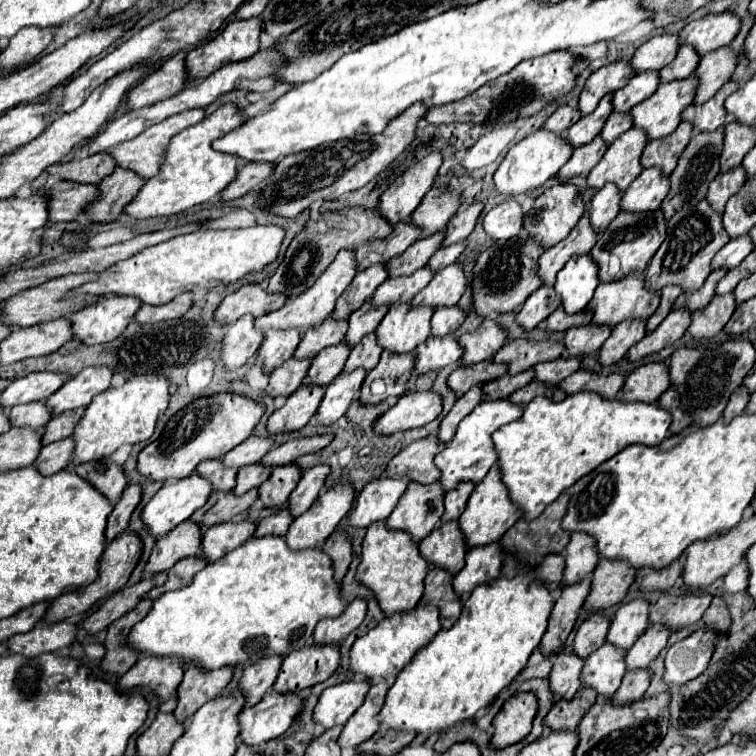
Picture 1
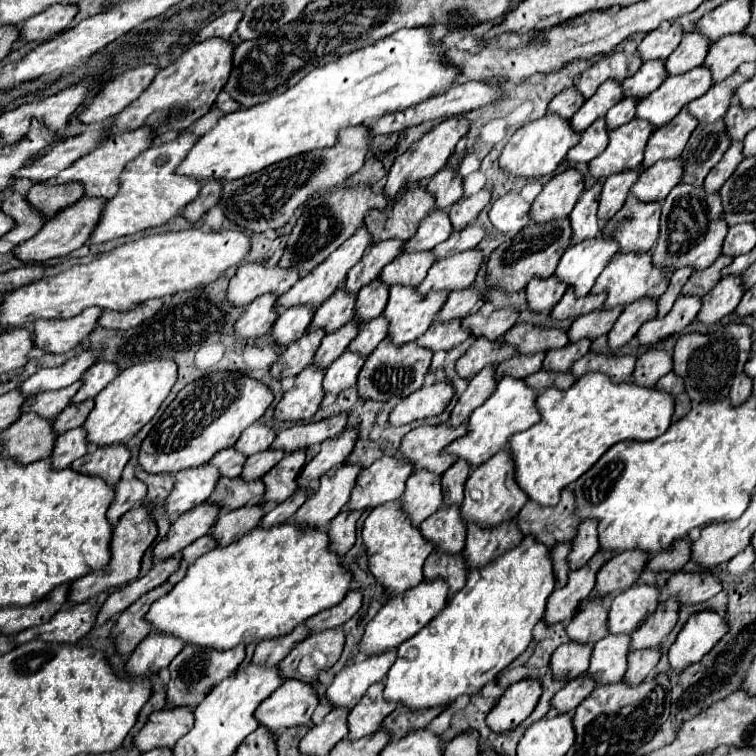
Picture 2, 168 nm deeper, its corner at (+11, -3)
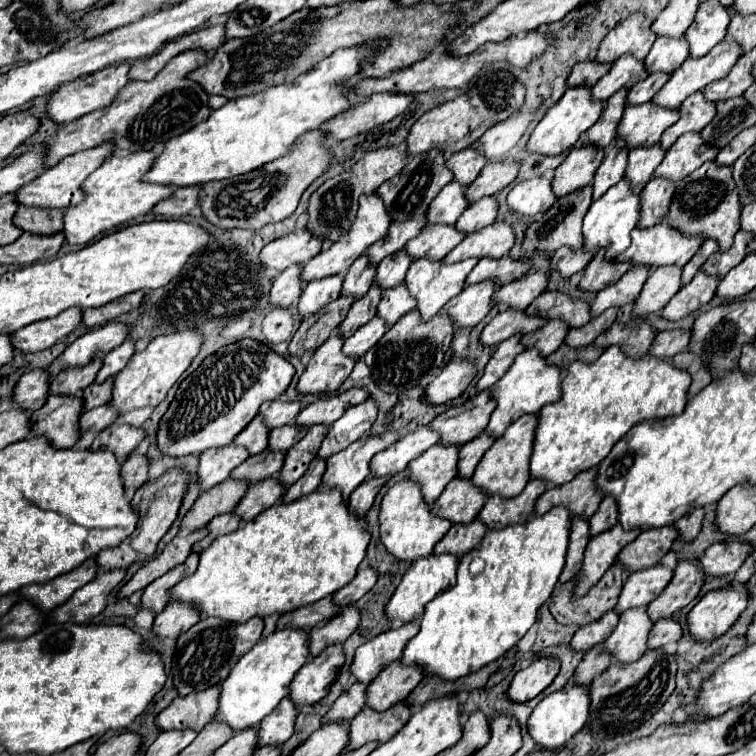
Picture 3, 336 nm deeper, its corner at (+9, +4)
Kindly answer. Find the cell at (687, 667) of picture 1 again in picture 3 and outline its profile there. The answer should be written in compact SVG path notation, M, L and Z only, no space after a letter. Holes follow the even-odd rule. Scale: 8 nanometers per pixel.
M745 586L721 588L707 592L687 614L687 630L695 642L717 640L747 606Z

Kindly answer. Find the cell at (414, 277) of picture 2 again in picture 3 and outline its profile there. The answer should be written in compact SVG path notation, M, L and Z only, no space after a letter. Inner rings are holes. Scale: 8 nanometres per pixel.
M425 226L417 238L405 244L405 252L413 260L423 256L427 256L427 260L443 260L463 238L465 236L455 226Z

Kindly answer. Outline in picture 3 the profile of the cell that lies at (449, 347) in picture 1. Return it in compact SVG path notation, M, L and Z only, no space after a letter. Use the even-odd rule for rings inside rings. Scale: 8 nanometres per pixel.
M481 282L475 286L463 288L459 296L451 298L445 304L443 312L451 318L455 328L473 328L491 310L493 290L495 290L493 282Z

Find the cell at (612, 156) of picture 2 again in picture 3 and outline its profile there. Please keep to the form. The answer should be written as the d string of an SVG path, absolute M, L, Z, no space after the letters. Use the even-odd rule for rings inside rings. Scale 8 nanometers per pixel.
M653 102L627 106L617 126L615 140L623 140L627 148L657 144L663 130L679 120L679 110L667 110Z

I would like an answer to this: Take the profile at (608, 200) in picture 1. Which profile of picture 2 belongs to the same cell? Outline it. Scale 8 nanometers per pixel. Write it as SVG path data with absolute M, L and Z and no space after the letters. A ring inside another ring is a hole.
M641 167L633 171L621 171L605 179L601 199L599 199L599 219L611 219L625 203L631 187L641 175Z

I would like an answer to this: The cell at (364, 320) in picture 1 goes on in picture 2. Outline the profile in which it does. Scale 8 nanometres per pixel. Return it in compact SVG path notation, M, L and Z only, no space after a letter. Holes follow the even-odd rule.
M373 279L369 285L365 285L359 291L355 317L361 323L365 323L369 319L375 319L377 315L383 313L385 305L387 305L387 299L389 299L389 285L385 285L381 279Z

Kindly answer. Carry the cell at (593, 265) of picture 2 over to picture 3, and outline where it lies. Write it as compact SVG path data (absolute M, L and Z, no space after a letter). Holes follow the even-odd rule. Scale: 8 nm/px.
M621 180L619 184L611 186L609 192L605 196L601 196L599 200L595 200L583 220L583 238L585 238L585 248L593 250L593 252L607 252L607 260L613 260L615 256L619 256L621 252L625 252L629 248L629 234L635 228L639 218L639 196L633 194L629 190L627 180Z

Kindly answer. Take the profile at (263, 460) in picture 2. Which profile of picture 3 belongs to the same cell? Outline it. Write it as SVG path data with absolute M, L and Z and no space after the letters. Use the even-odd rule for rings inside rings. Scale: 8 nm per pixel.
M287 424L281 428L273 428L269 432L269 452L287 452L293 444L297 444L305 436L307 428L299 428L295 424Z

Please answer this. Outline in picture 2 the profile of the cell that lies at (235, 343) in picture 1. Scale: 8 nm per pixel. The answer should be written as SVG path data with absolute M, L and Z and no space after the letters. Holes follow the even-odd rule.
M261 295L257 297L245 311L245 315L237 321L235 335L241 339L255 339L265 335L271 325L277 321L277 297L275 295Z

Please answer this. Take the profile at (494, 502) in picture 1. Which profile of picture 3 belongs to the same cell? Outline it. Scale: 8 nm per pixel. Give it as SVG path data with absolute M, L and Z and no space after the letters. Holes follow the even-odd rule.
M537 414L523 416L511 428L507 428L505 436L493 442L493 446L483 454L481 462L475 468L475 474L471 482L481 488L487 496L501 496L501 498L511 498L519 496L523 492L525 484L529 482L529 456L531 456L531 444L533 444L533 434L535 434L535 422Z

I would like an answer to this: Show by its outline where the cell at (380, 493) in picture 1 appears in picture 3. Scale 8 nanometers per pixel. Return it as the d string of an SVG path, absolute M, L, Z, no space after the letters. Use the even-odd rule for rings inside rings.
M421 426L415 432L407 434L405 438L397 440L393 446L381 450L373 460L371 460L371 476L397 476L401 474L407 464L421 456L423 450L429 450L439 442L439 434L431 432L429 426Z

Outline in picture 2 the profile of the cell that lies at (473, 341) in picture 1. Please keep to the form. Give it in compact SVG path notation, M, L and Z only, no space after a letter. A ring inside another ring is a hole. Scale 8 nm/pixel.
M501 307L487 317L483 317L481 313L473 313L463 319L463 325L471 331L471 335L475 337L485 335L487 339L495 341L503 337L517 323L517 317L519 317L519 311L515 307Z

